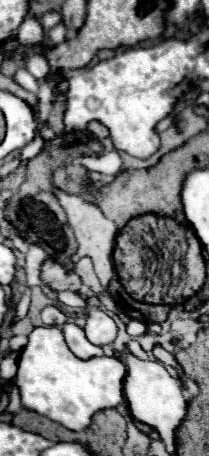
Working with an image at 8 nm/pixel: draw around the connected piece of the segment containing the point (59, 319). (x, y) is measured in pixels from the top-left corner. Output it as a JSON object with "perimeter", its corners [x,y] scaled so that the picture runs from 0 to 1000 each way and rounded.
{"perimeter":[[[239,669],[201,682],[201,708],[230,717],[297,717],[316,704],[325,704],[325,695],[258,669]]]}

